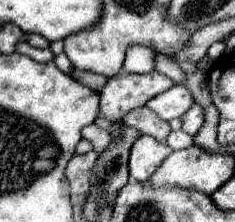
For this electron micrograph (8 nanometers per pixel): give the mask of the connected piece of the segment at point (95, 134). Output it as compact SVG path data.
M91 123L91 125L87 125L87 127L83 129L83 139L89 139L89 141L95 145L95 151L97 151L97 153L105 151L105 147L111 143L111 135L109 135L105 129L97 127L95 123Z

